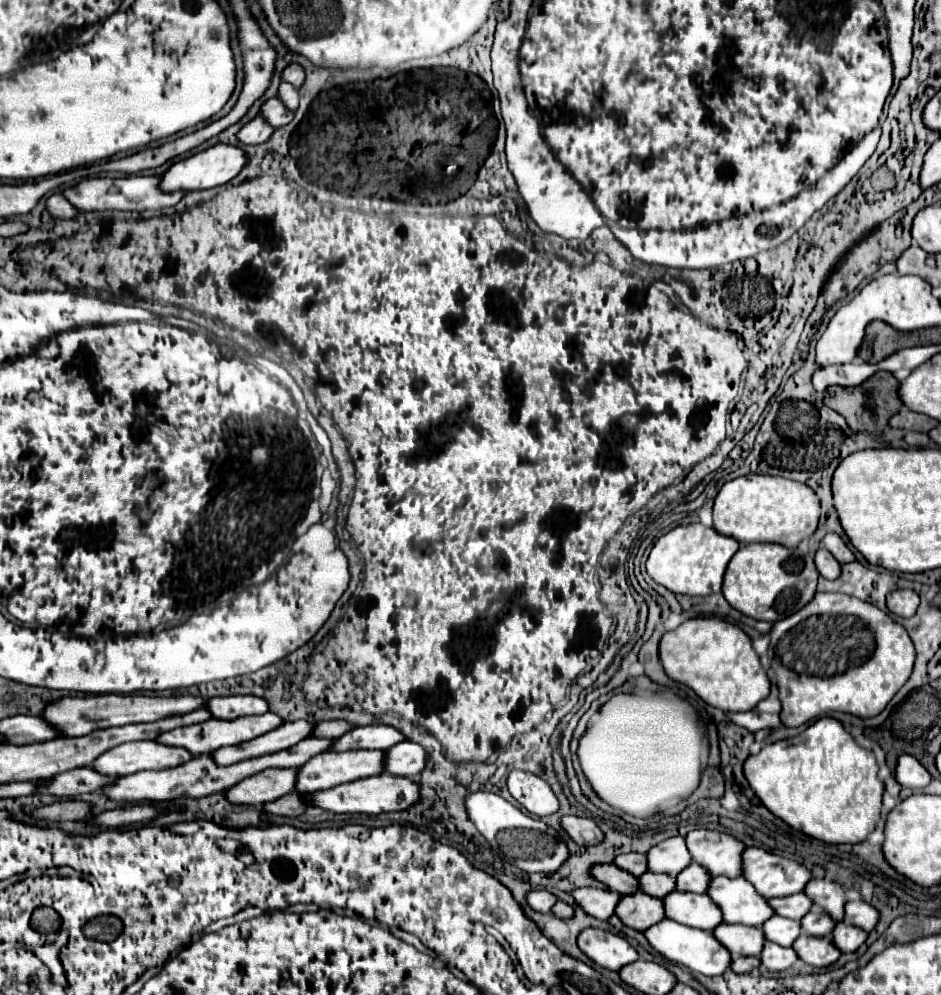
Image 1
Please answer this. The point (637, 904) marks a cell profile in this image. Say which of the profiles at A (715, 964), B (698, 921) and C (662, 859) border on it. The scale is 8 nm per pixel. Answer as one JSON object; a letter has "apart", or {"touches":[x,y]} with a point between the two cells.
{"A":{"touches":[654,924]},"B":{"touches":[663,908]},"C":"apart"}

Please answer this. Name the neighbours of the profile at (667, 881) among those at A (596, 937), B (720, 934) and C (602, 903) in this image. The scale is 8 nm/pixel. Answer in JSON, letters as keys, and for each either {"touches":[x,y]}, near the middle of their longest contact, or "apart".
{"A":"apart","B":"apart","C":"apart"}

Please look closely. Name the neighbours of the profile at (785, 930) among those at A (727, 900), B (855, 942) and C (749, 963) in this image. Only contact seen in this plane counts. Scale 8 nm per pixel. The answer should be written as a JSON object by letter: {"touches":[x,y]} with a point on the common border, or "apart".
{"A":{"touches":[766,920]},"B":"apart","C":"apart"}

